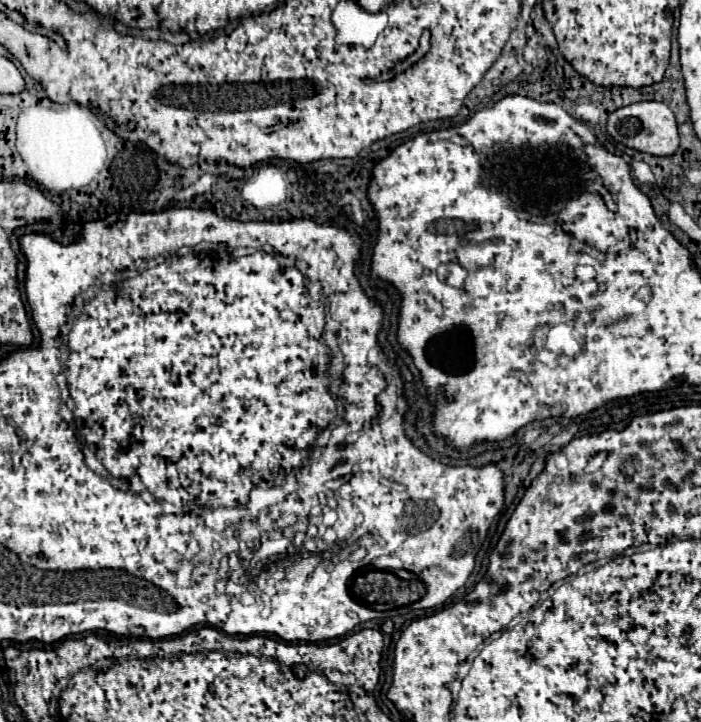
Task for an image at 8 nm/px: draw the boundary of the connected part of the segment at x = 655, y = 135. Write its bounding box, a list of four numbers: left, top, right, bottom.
[607,102,679,156]

